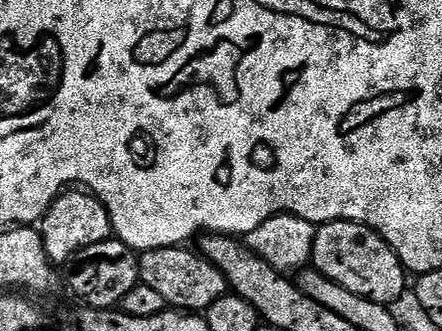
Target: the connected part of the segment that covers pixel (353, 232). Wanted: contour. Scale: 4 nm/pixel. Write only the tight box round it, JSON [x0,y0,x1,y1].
[311,219,409,305]

